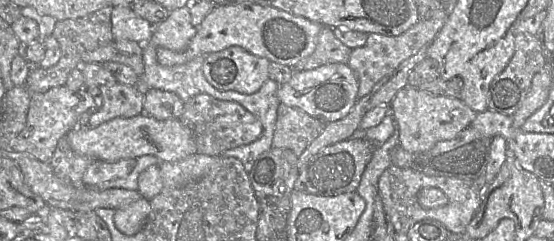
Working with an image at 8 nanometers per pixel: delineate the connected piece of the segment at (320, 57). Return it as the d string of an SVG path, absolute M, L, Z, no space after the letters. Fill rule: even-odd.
M322 26L315 51L309 57L300 60L292 68L295 71L307 71L330 63L347 64L351 52L352 49L335 36L333 28Z

